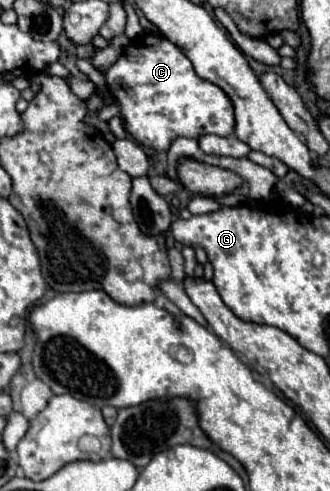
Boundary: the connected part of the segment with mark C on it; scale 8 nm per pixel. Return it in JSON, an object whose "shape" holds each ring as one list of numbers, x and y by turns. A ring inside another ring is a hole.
{"shape":[[142,33,132,39,116,63,106,69,108,91,120,107,126,131,144,147,168,151,176,137,234,133,234,105,214,83,200,79,190,59,164,35]]}

